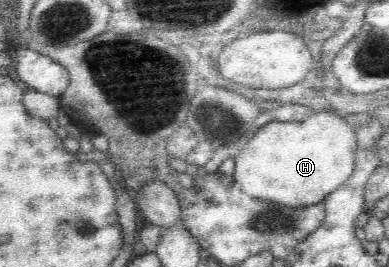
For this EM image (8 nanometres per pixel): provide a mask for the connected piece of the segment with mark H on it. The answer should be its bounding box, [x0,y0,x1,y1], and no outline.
[234,113,356,206]

